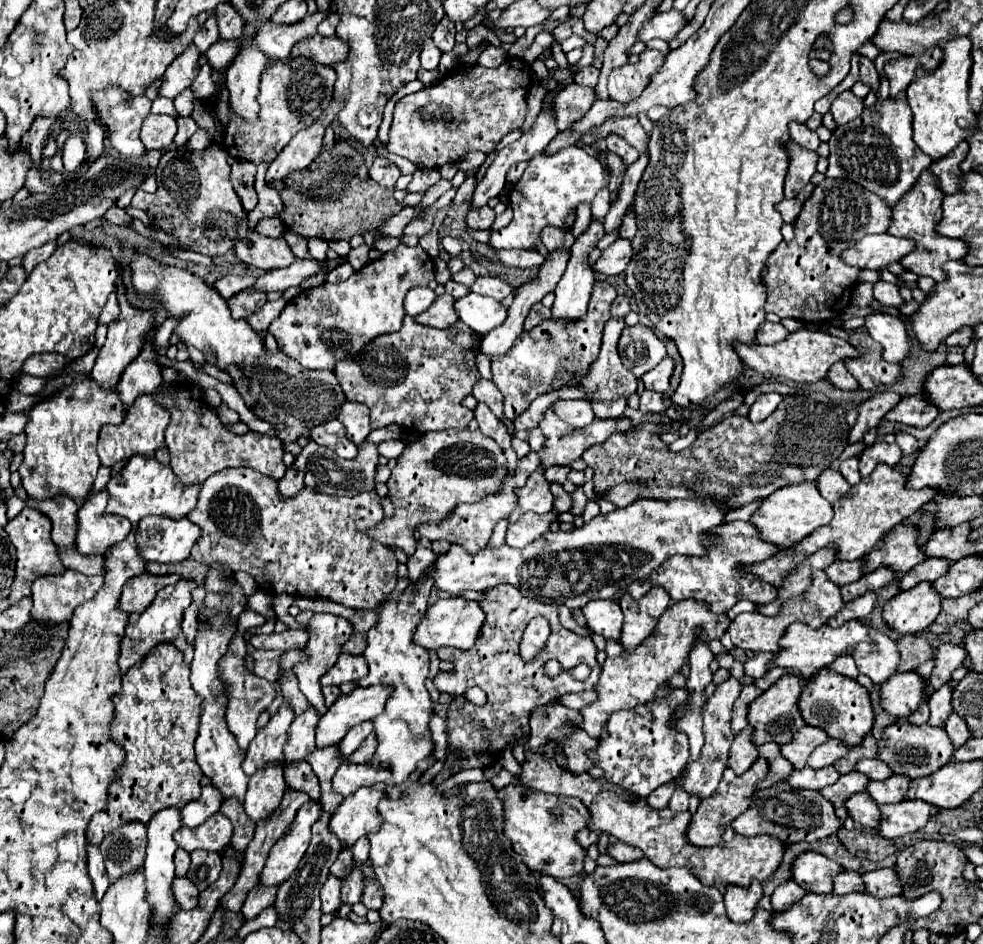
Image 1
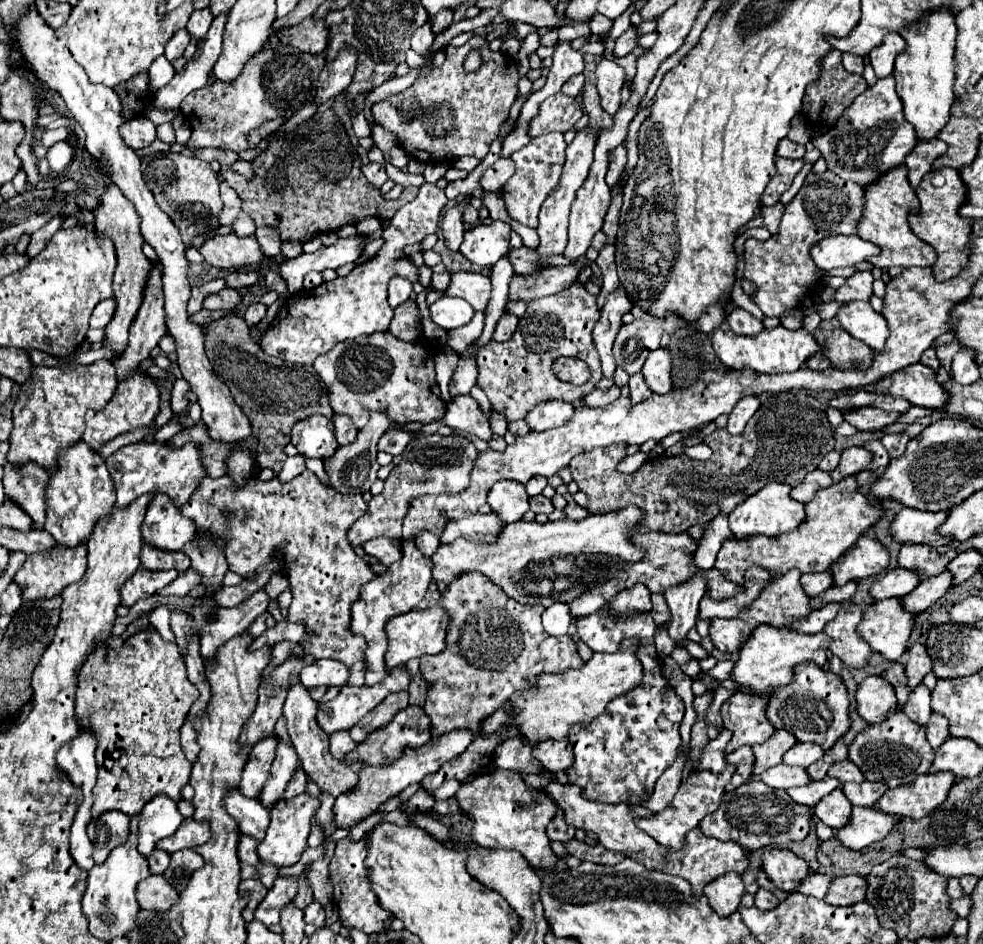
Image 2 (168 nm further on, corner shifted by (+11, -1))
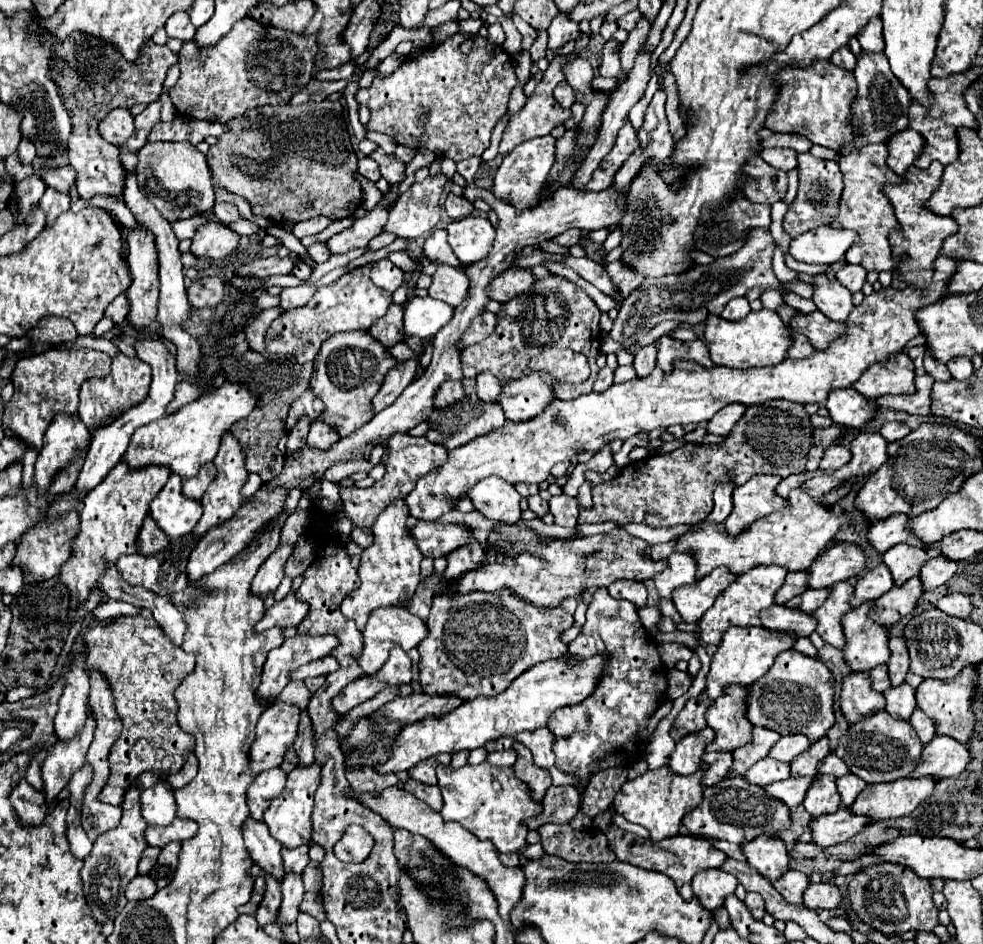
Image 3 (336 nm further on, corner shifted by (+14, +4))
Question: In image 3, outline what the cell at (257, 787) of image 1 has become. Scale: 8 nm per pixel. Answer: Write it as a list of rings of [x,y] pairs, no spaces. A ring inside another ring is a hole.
[[[278,702],[278,706],[268,706],[256,726],[256,738],[250,748],[250,772],[260,774],[270,766],[278,766],[284,752],[292,746],[298,734],[300,710],[298,706]]]

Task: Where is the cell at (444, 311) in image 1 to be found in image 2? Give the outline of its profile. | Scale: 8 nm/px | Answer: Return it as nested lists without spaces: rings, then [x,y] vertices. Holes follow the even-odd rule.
[[[405,301],[399,307],[395,307],[395,317],[389,325],[389,333],[393,333],[401,341],[415,341],[419,337],[419,325],[417,325],[417,303]]]

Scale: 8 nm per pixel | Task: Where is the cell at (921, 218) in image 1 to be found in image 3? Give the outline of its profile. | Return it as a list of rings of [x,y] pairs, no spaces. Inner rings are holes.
[[[872,144],[864,146],[862,150],[854,150],[854,154],[848,154],[846,158],[840,158],[840,170],[844,174],[844,192],[842,192],[842,202],[840,202],[840,214],[834,220],[832,226],[838,228],[850,228],[860,234],[860,242],[854,244],[846,252],[846,262],[848,264],[860,264],[866,270],[894,270],[898,262],[892,258],[892,244],[890,244],[890,234],[898,230],[898,220],[894,216],[894,208],[890,200],[882,194],[884,184],[900,184],[904,182],[898,174],[894,174],[886,166],[888,158],[888,148],[886,144]]]

